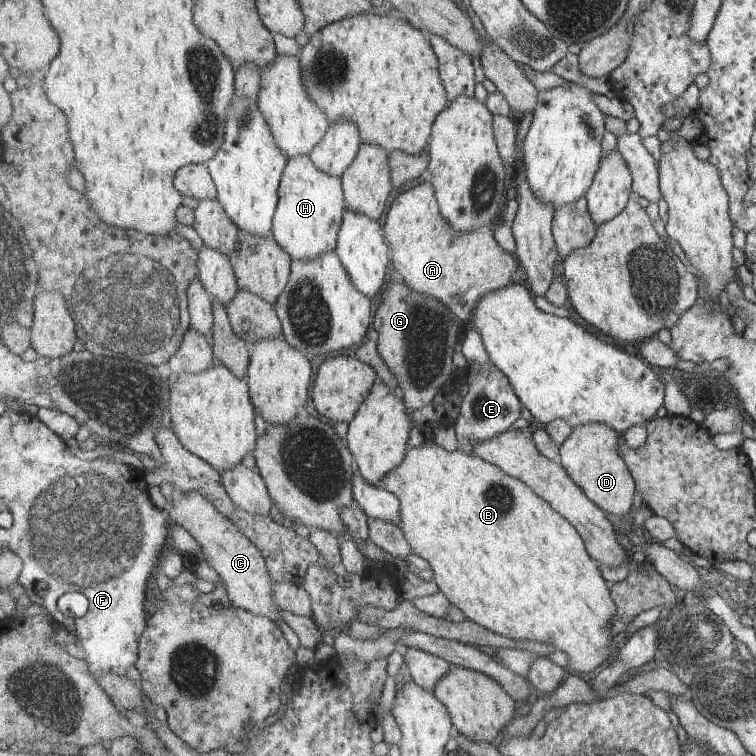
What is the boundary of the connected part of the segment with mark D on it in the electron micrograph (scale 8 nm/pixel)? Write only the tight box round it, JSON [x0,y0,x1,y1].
[561,424,638,517]

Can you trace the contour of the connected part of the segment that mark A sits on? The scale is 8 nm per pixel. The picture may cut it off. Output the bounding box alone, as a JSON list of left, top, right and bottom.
[383,182,521,326]

